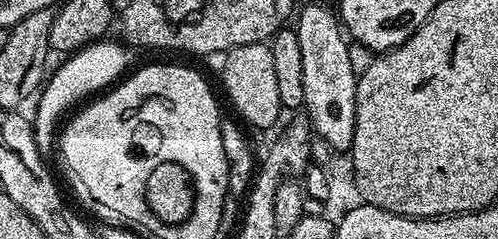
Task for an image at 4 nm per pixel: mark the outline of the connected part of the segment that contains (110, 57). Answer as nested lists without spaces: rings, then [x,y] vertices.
[[[102,38],[83,46],[82,49],[66,57],[53,76],[50,75],[46,79],[38,95],[40,98],[37,102],[35,118],[33,117],[31,122],[34,139],[37,140],[37,148],[43,157],[51,158],[56,155],[61,121],[69,111],[93,95],[106,91],[126,75],[125,70],[131,64],[130,52],[132,53],[132,51],[124,43],[109,39]]]

